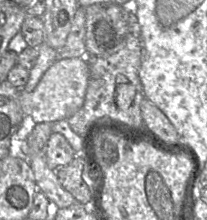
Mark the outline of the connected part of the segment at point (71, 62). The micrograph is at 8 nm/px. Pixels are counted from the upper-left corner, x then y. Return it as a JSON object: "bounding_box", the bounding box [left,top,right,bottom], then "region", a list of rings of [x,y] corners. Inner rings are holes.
{"bounding_box":[19,58,89,124],"region":[[[86,58],[57,59],[43,74],[33,91],[20,89],[19,100],[24,115],[31,116],[36,124],[67,120],[82,107],[89,77]]]}

